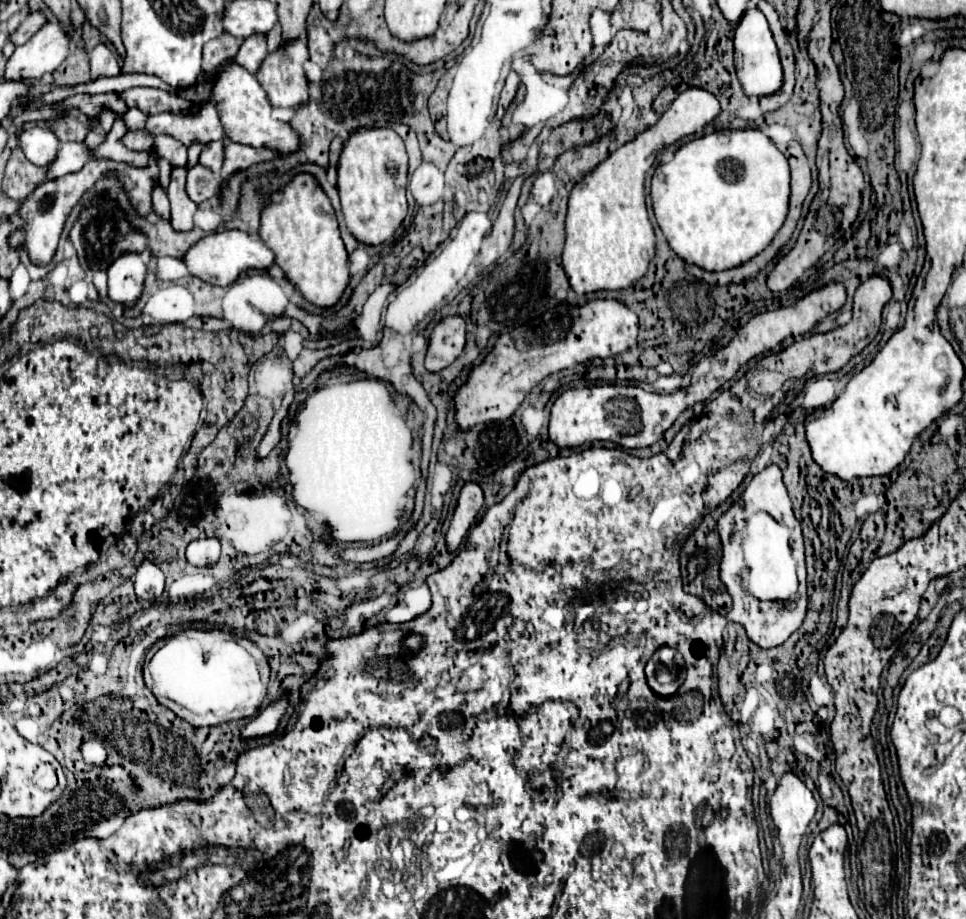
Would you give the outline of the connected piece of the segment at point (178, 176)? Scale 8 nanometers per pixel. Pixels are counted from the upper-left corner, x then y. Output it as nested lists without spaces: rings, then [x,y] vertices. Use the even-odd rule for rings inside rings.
[[[173,166],[171,182],[167,188],[167,196],[171,202],[171,226],[175,230],[191,230],[193,214],[197,210],[197,206],[185,194],[185,174],[187,174],[187,168]]]

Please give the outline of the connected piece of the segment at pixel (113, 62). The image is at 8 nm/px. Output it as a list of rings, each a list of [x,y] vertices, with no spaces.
[[[99,42],[91,52],[91,70],[95,70],[95,78],[99,76],[119,76],[119,60],[109,42]]]

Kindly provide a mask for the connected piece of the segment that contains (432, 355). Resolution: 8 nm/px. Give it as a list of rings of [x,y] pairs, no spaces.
[[[445,316],[433,326],[425,354],[425,368],[437,372],[449,366],[465,346],[465,322],[461,316]]]

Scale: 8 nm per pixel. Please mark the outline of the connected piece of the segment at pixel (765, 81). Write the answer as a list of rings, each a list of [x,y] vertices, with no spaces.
[[[757,8],[745,10],[745,16],[741,16],[741,20],[735,24],[733,42],[735,42],[737,78],[739,78],[745,94],[759,98],[759,96],[767,96],[767,94],[773,94],[775,90],[779,90],[779,86],[783,82],[783,70],[781,70],[777,46],[775,46],[775,40],[771,36],[765,16]]]

